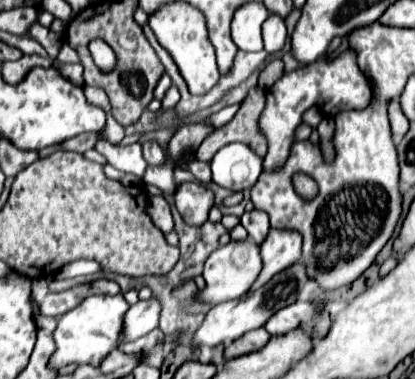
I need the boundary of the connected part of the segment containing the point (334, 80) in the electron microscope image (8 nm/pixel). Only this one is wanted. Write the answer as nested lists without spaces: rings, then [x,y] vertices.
[[[346,49],[334,59],[318,59],[312,65],[284,73],[266,95],[266,109],[260,117],[260,129],[268,139],[268,153],[264,157],[264,171],[276,171],[284,165],[290,145],[294,143],[294,129],[302,123],[302,113],[310,107],[318,107],[324,117],[334,117],[344,109],[364,109],[370,103],[370,81],[356,65],[356,55]]]

